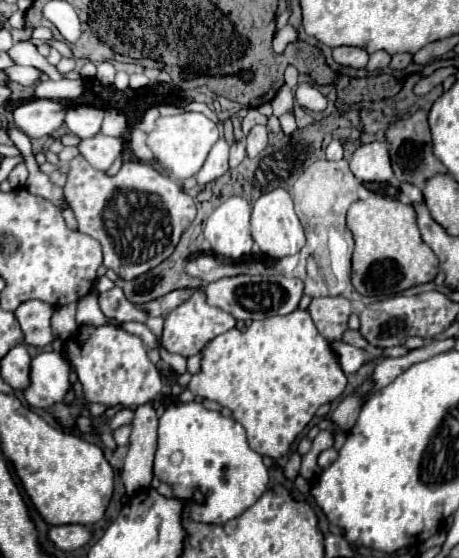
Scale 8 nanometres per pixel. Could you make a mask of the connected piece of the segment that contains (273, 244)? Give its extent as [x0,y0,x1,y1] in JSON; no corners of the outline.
[252,189,304,259]

